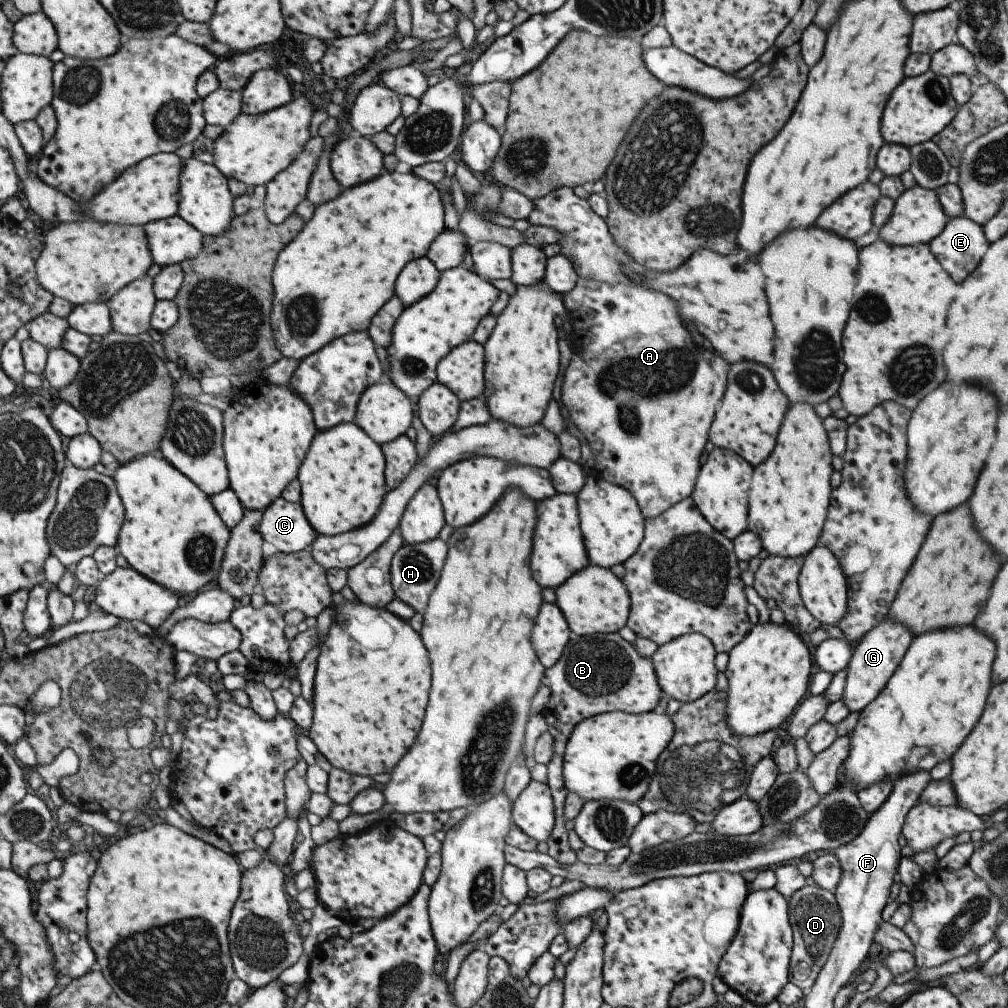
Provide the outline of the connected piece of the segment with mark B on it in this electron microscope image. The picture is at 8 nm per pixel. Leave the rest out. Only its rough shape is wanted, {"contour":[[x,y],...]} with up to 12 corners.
{"contour":[[570,633],[543,671],[554,740],[547,854],[577,862],[563,827],[564,746],[586,718],[653,711],[663,697],[650,658],[618,633]]}

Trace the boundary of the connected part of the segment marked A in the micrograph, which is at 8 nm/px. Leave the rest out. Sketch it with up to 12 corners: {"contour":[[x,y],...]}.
{"contour":[[578,278],[560,400],[644,519],[692,493],[728,362]]}

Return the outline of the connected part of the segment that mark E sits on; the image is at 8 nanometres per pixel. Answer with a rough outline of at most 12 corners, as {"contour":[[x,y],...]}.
{"contour":[[950,218],[928,242],[957,284],[977,268],[990,242],[982,226]]}

